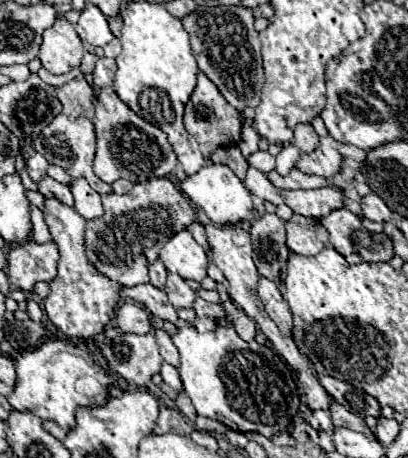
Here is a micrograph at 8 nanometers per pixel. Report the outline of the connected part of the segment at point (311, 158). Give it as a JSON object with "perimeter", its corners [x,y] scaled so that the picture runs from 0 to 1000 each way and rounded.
{"perimeter":[[[794,297],[794,301],[784,301],[784,314],[775,319],[770,332],[740,336],[725,367],[740,371],[745,380],[775,380],[775,384],[814,389],[819,380],[833,376],[838,349],[843,345],[828,328],[828,310],[814,297]]]}

